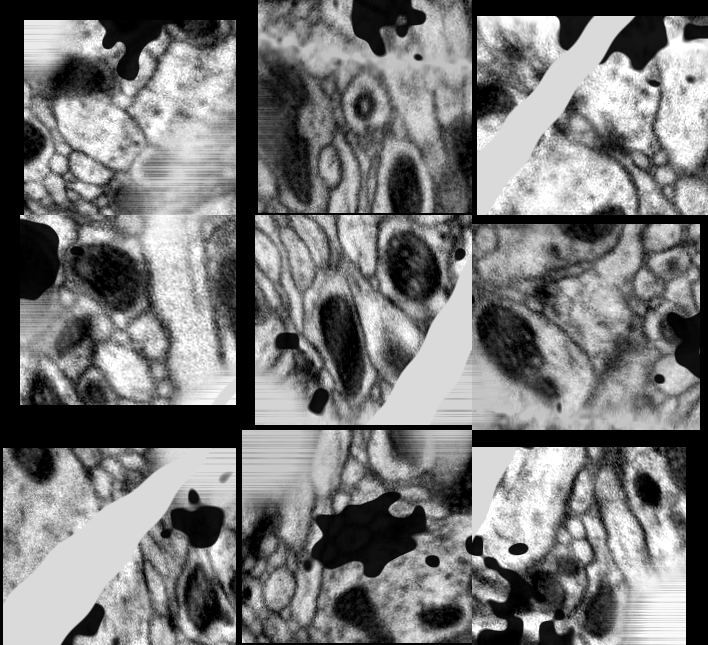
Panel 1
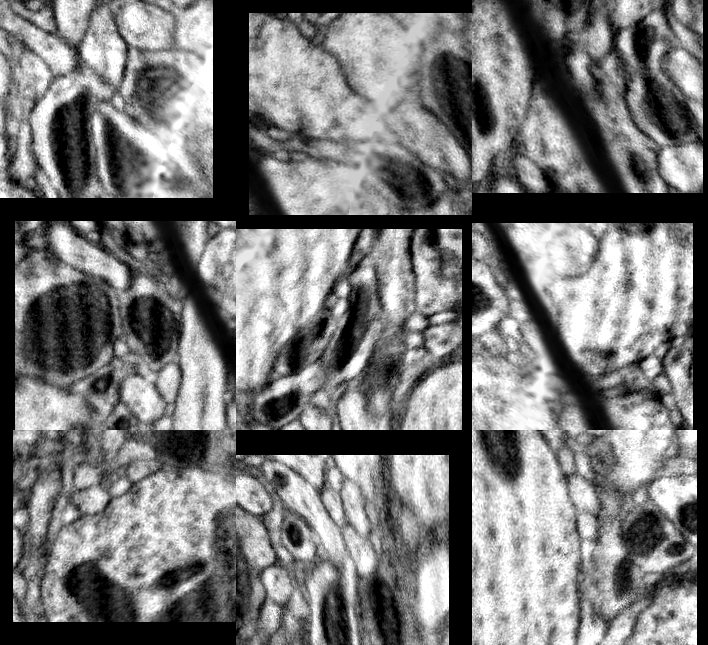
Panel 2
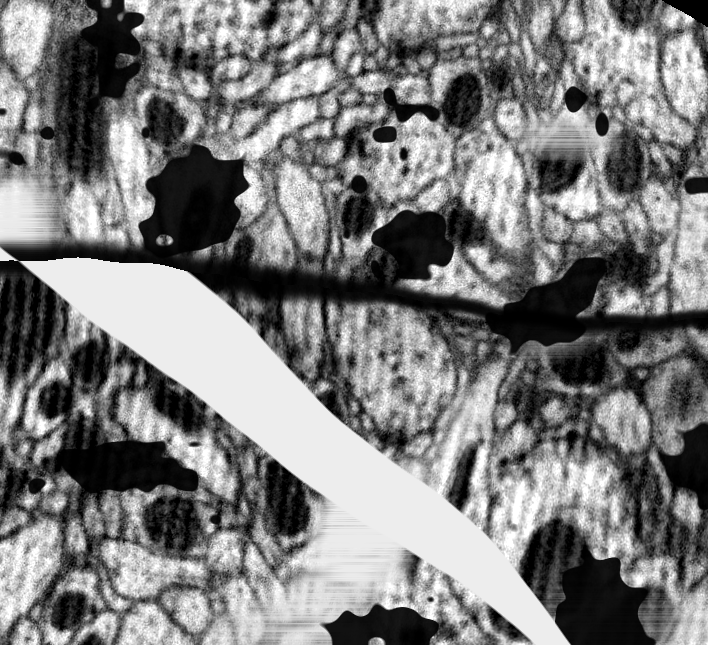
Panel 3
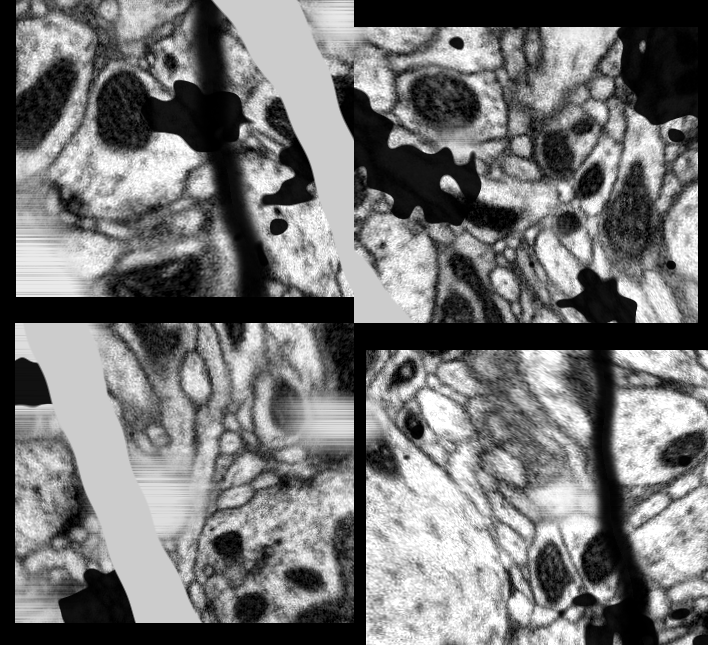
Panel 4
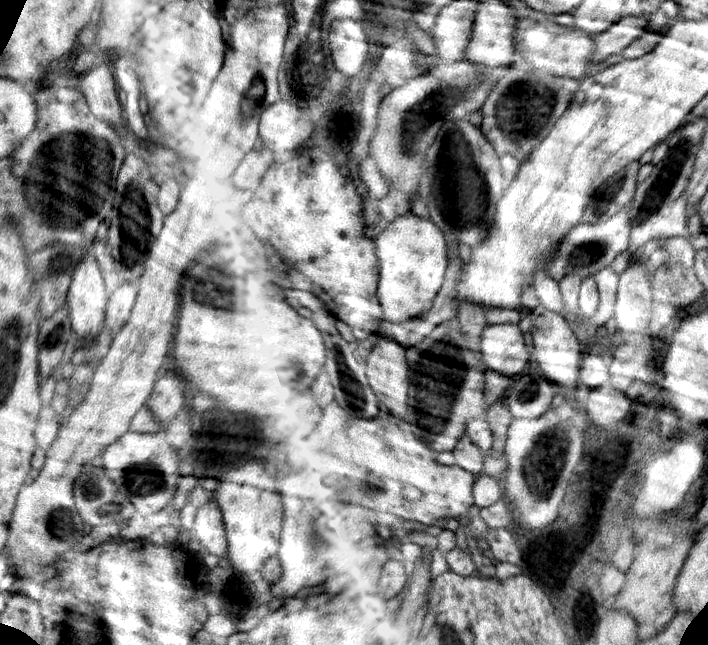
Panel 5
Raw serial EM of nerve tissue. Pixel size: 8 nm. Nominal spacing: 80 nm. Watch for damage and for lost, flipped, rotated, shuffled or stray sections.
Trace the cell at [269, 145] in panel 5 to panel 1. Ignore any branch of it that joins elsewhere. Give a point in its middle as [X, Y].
[675, 373]

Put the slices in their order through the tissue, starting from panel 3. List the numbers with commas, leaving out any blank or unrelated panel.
3, 4, 1, 2, 5

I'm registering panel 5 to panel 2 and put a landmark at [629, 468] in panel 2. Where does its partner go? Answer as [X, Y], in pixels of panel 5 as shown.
[100, 417]

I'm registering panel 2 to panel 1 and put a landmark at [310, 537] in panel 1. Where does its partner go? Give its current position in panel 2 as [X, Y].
[54, 491]

